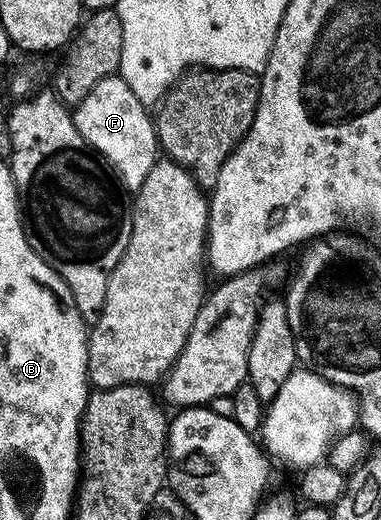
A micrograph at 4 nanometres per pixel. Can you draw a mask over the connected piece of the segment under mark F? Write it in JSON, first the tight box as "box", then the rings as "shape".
{"box":[73,74,157,190],"shape":[[[116,74],[101,78],[101,82],[89,90],[85,102],[74,105],[73,115],[77,130],[81,130],[81,138],[85,138],[89,146],[93,146],[110,162],[123,187],[138,190],[157,159],[155,121],[148,105],[141,103],[122,76]]]}

